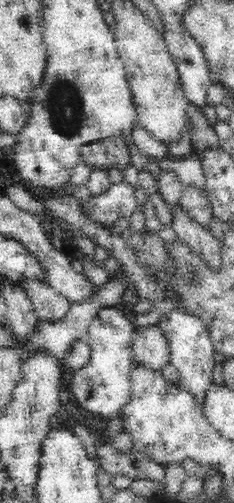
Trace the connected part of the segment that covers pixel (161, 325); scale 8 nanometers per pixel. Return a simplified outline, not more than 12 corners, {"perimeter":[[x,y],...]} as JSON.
{"perimeter":[[180,310],[155,326],[176,385],[203,406],[217,353],[202,320]]}

